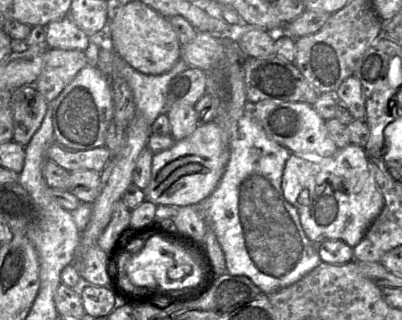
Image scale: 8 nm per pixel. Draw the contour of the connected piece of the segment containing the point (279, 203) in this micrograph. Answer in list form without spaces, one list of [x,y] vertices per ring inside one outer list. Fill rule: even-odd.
[[[249,104],[248,110],[238,121],[238,130],[235,133],[235,137],[230,141],[230,158],[218,186],[211,193],[211,195],[202,202],[188,206],[194,206],[194,209],[196,209],[204,219],[206,226],[214,231],[224,253],[227,269],[226,274],[230,274],[232,276],[246,276],[263,292],[270,294],[281,288],[296,283],[313,269],[315,269],[321,263],[321,258],[319,255],[319,245],[321,243],[314,243],[306,236],[300,223],[297,209],[285,199],[283,194],[282,177],[286,161],[289,159],[291,152],[286,147],[280,145],[267,135],[263,127],[252,116],[252,110],[250,106],[251,105]]]

